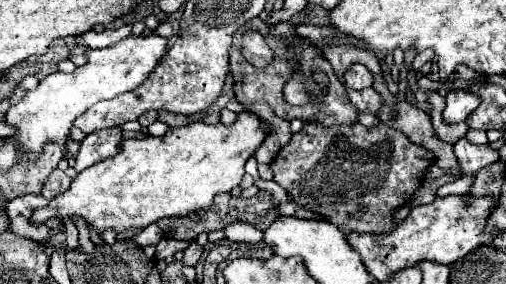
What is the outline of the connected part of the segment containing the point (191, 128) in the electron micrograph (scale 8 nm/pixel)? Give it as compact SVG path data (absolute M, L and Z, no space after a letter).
M237 115L233 125L207 125L203 121L189 123L185 127L173 127L163 137L143 137L143 139L127 139L121 143L121 151L113 157L107 157L85 171L81 171L69 191L57 195L53 201L49 201L47 207L41 207L33 213L33 223L45 223L47 219L67 219L71 215L83 217L89 227L93 227L99 233L105 229L115 229L117 233L123 233L131 227L147 227L151 223L157 223L161 217L173 217L173 215L187 215L189 211L195 211L199 207L209 207L211 199L217 193L229 193L239 181L243 179L243 167L249 157L257 153L261 143L265 141L267 133L261 129L261 121L257 115Z

